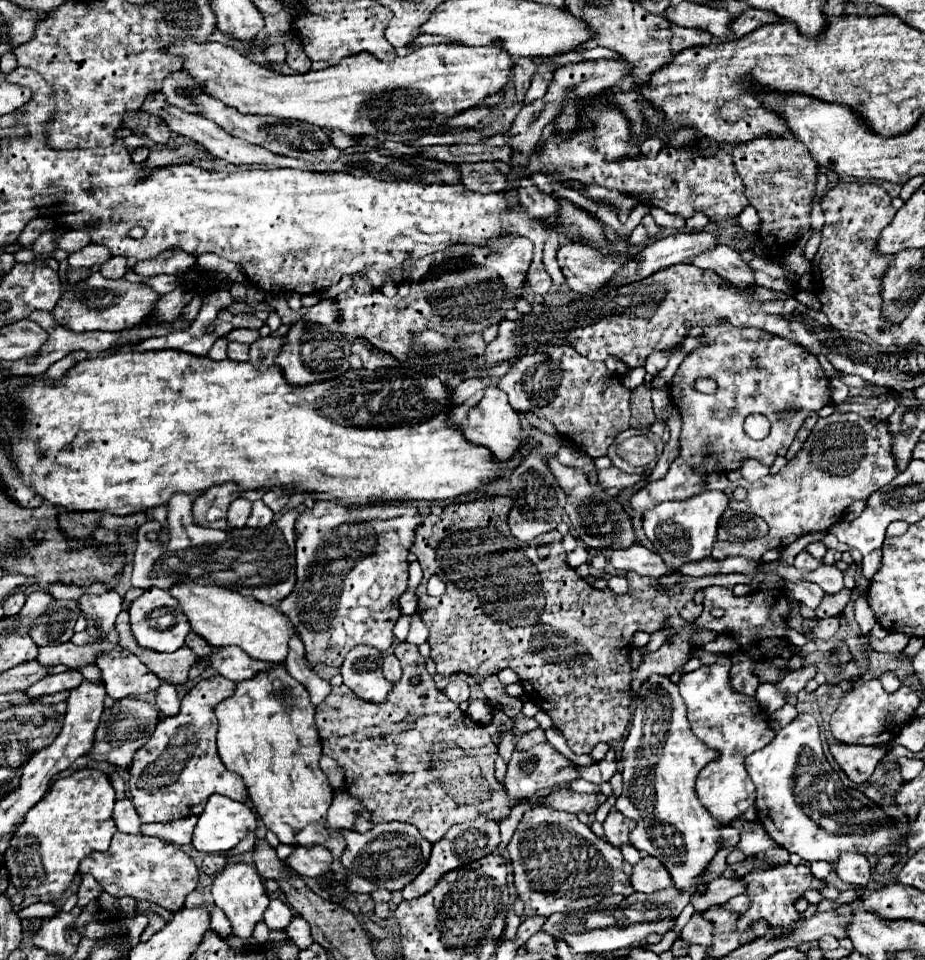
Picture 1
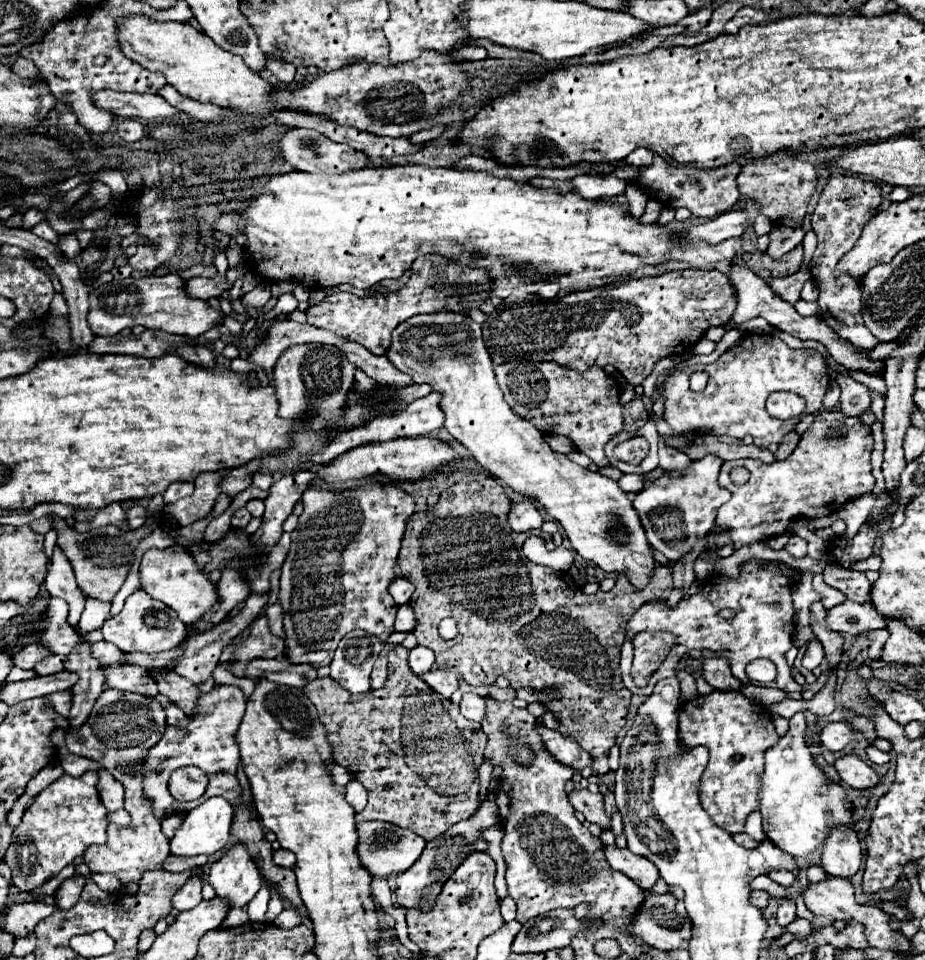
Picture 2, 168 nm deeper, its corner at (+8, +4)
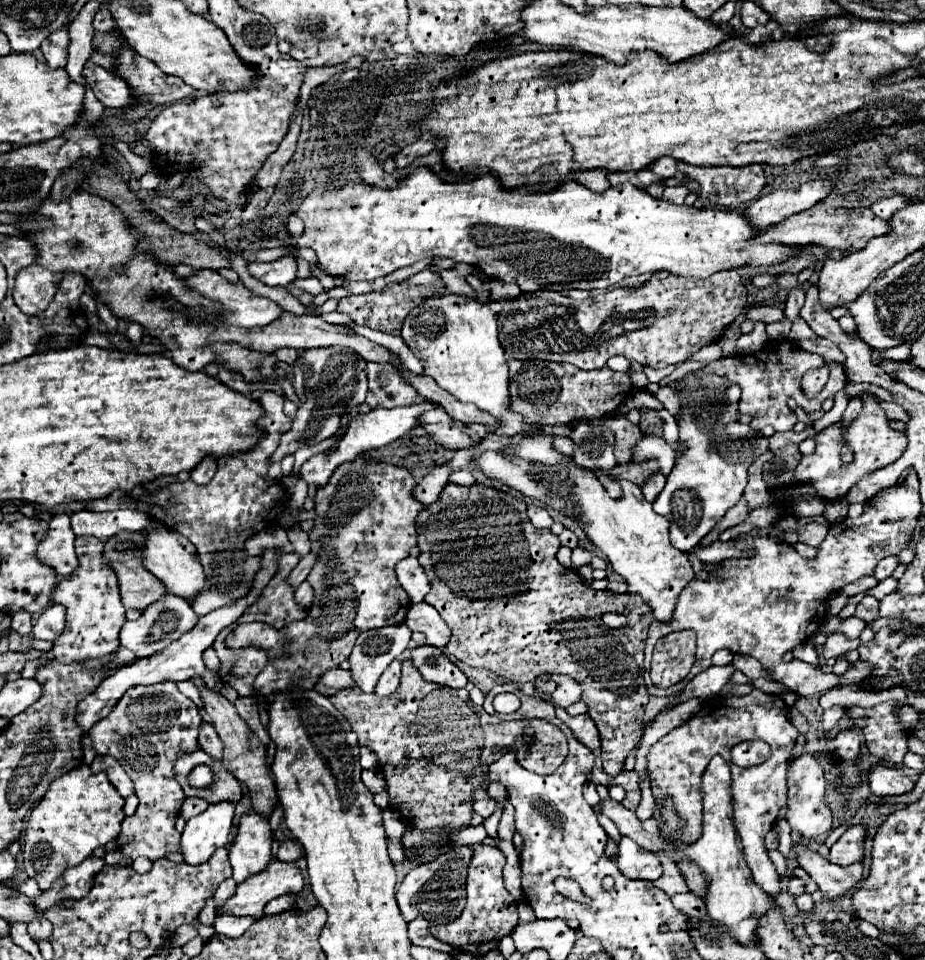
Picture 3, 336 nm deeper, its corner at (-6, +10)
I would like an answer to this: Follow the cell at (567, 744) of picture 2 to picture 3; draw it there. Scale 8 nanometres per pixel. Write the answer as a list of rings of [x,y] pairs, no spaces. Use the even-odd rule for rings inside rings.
[[[556,707],[555,714],[558,719],[563,721],[573,731],[573,735],[575,735],[575,739],[579,739],[579,743],[589,747],[591,751],[599,749],[599,733],[597,733],[597,727],[595,727],[593,719],[588,714],[571,717],[561,707]]]

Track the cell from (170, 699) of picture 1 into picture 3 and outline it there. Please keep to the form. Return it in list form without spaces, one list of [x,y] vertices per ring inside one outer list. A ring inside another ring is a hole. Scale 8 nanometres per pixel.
[[[201,723],[199,725],[199,745],[215,759],[221,759],[221,751],[223,751],[223,743],[217,737],[217,731],[211,723]]]

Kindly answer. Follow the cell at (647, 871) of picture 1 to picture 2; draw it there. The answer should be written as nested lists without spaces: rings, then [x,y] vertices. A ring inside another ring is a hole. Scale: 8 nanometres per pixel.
[[[603,831],[599,839],[603,841],[605,857],[611,869],[627,875],[645,891],[655,885],[655,881],[659,879],[659,873],[657,873],[657,867],[651,865],[651,861],[645,861],[645,857],[637,857],[629,849],[619,849],[615,845],[615,835],[611,831]]]

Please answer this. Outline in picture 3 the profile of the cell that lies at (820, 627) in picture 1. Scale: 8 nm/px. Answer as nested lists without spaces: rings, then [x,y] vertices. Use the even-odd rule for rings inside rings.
[[[865,595],[863,601],[855,609],[855,617],[863,619],[865,623],[871,623],[871,621],[879,619],[879,601],[871,595]]]

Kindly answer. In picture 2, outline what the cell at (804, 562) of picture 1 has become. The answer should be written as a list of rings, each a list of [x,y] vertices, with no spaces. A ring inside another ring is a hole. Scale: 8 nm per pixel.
[[[791,535],[789,543],[785,545],[785,551],[789,551],[793,557],[805,557],[807,555],[807,541],[797,535]]]

